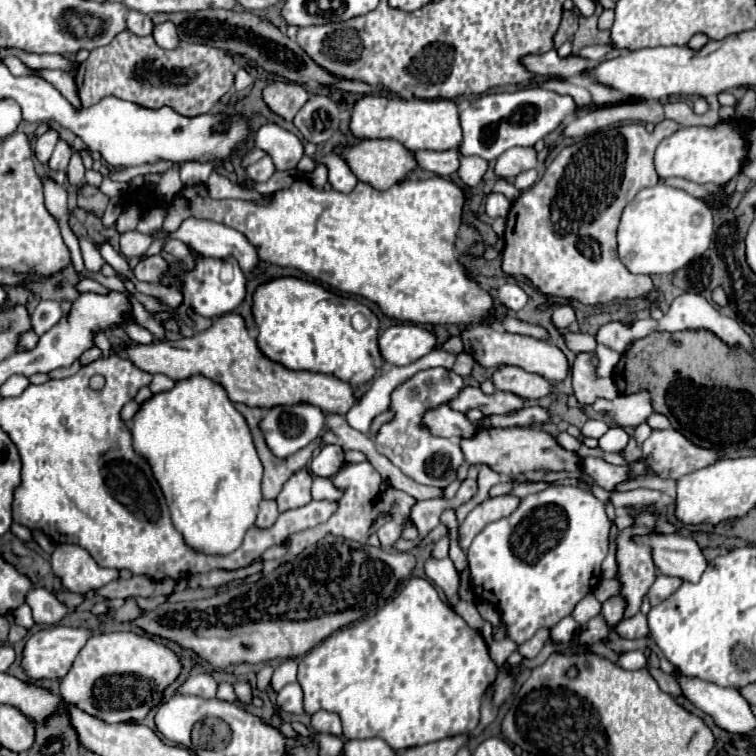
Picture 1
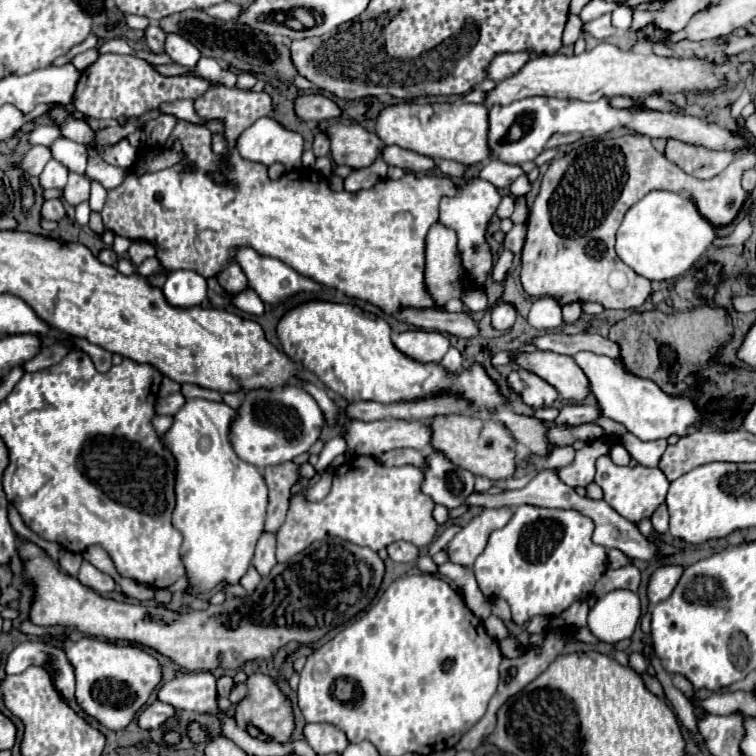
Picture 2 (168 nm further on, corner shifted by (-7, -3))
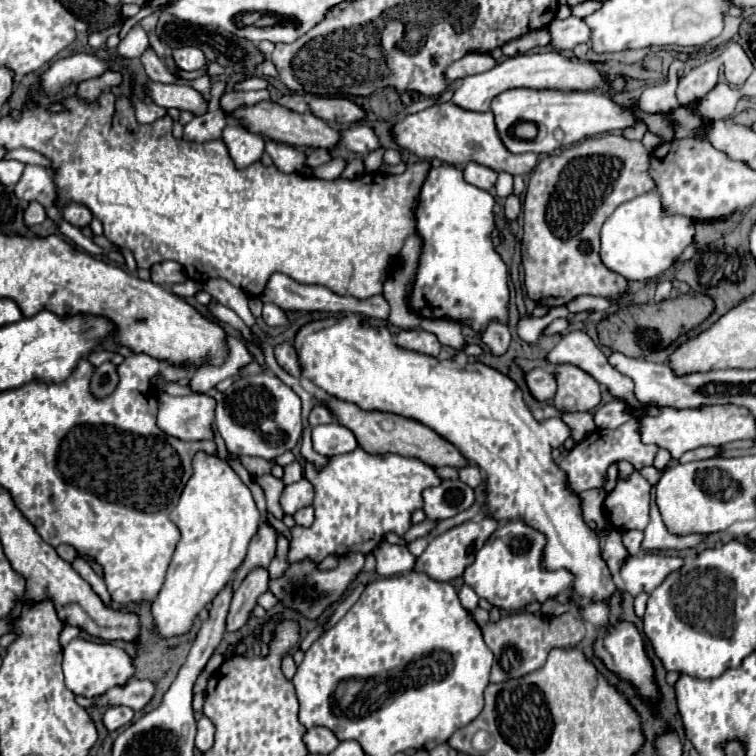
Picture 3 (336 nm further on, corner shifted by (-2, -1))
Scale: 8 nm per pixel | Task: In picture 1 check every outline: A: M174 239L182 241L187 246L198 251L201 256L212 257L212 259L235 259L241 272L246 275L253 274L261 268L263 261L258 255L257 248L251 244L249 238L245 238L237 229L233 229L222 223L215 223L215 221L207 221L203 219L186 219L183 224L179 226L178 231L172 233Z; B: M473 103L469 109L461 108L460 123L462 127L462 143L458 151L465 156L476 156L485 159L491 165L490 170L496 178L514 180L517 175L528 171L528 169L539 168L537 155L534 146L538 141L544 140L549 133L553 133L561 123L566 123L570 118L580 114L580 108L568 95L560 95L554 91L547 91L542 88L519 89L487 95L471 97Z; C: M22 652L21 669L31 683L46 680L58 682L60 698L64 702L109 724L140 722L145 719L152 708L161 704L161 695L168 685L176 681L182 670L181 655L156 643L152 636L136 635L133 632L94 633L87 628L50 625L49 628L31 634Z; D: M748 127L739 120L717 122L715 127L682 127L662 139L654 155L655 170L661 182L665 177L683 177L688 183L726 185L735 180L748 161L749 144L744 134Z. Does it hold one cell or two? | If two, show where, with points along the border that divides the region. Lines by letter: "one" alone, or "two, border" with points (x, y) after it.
A: one
B: two, border (533, 147), (512, 146), (491, 163)
C: two, border (93, 632), (78, 651), (68, 673), (59, 683)
D: one

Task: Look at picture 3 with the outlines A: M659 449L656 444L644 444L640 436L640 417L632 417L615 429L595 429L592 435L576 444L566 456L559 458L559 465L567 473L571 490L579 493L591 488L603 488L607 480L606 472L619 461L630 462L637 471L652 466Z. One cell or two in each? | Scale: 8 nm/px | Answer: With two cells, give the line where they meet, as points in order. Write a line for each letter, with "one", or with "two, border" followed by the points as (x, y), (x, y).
A: one

